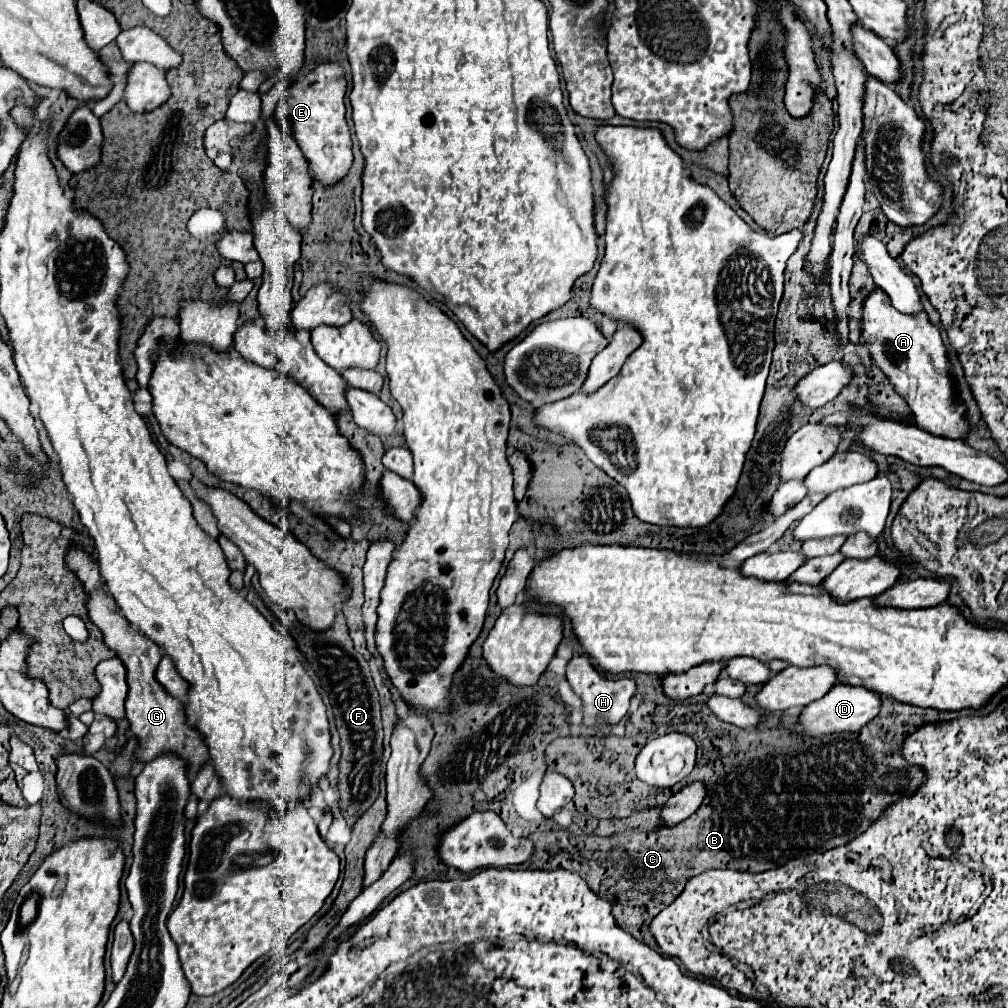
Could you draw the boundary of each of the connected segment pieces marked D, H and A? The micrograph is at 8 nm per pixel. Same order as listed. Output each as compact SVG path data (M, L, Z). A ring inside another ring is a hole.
M835 684L821 700L805 706L799 724L803 732L809 736L821 736L833 732L857 732L879 714L879 708L881 708L881 696L877 692L871 692L865 686Z
M573 656L567 664L567 682L571 684L573 692L583 700L583 722L587 726L601 724L617 724L629 710L629 698L635 694L635 680L633 678L617 678L609 680L601 672L593 668L587 656Z
M879 288L863 302L863 342L869 346L873 362L887 374L899 396L903 396L913 412L915 426L933 436L965 440L969 434L969 420L965 406L959 406L951 380L951 362L941 340L941 332L933 326L925 312L921 316L907 316L891 306L889 296Z

